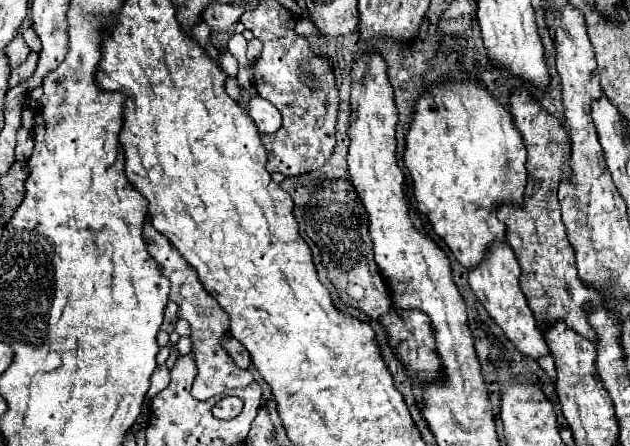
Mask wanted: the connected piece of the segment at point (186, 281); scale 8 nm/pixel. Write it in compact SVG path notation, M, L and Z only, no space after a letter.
M151 222L145 224L145 242L149 244L151 256L161 266L161 276L165 276L171 282L169 300L173 300L179 306L177 316L187 320L189 328L191 328L191 342L193 342L191 354L195 356L195 364L199 368L199 374L197 374L195 384L193 384L193 396L199 398L199 400L207 400L207 398L219 395L225 390L243 388L249 385L254 381L251 372L239 370L233 364L231 356L219 346L219 342L227 334L227 314L223 314L219 304L207 294L207 290L203 290L195 270L191 270L183 262L183 258L177 254L177 250L167 242L167 238L163 238L163 234L159 234L151 226Z

